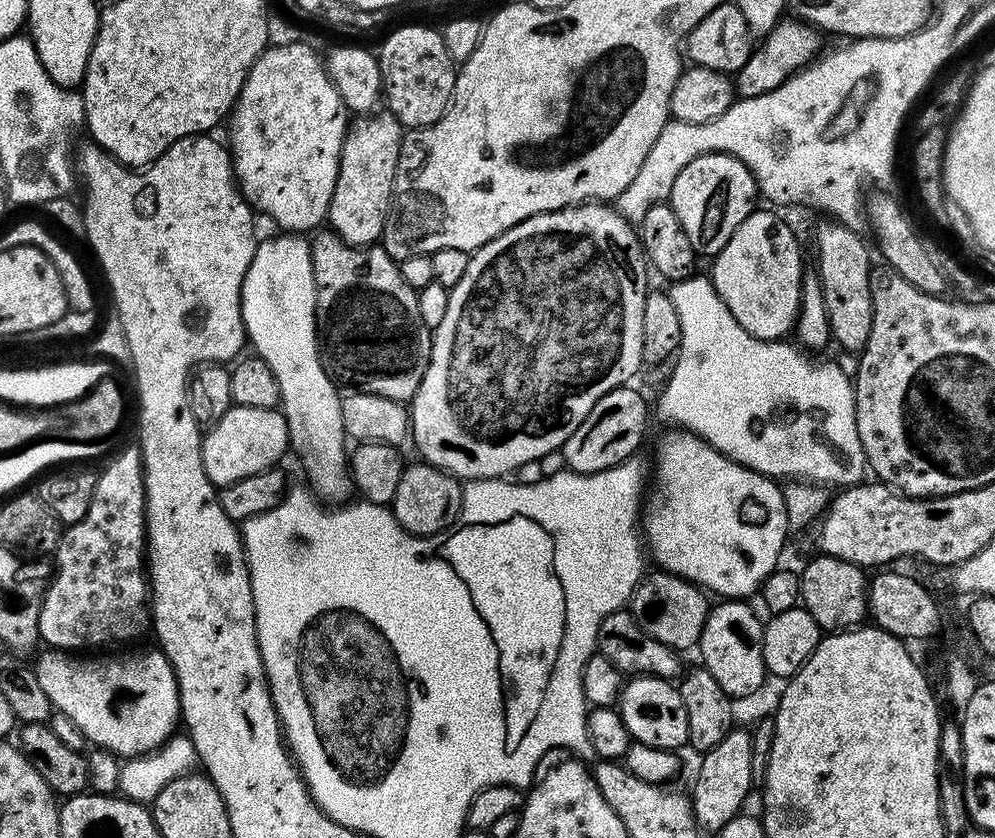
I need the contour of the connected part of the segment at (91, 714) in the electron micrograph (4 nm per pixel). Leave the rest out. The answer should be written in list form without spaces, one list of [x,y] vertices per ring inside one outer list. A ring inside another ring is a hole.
[[[44,650],[44,653],[40,652],[35,657],[34,671],[53,709],[66,714],[78,726],[85,741],[92,743],[93,740],[96,748],[115,752],[117,757],[131,758],[159,748],[177,731],[181,719],[180,687],[176,685],[176,672],[172,669],[172,663],[164,657],[163,651],[155,651],[132,652],[129,656],[96,654],[93,660],[79,660],[76,657],[79,655],[68,650]]]

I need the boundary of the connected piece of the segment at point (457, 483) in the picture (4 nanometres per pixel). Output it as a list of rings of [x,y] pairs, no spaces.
[[[423,462],[409,463],[404,469],[402,478],[398,482],[398,490],[394,491],[390,507],[396,516],[396,521],[410,533],[411,536],[433,536],[443,532],[460,516],[460,507],[464,504],[464,489],[461,481],[448,472],[440,468],[435,468],[432,464]]]

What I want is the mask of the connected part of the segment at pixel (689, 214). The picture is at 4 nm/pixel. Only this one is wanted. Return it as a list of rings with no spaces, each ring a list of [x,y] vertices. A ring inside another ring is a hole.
[[[711,152],[694,158],[694,162],[674,178],[670,197],[674,214],[678,222],[682,222],[682,230],[686,230],[686,238],[690,238],[690,246],[694,246],[701,257],[707,258],[722,251],[734,230],[738,230],[757,207],[756,200],[758,189],[751,168],[725,152]]]

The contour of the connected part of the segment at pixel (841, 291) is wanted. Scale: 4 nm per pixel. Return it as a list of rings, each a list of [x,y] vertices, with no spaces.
[[[828,222],[832,224],[820,224],[816,228],[816,248],[820,251],[820,261],[814,265],[815,271],[820,277],[820,284],[822,286],[822,294],[824,295],[824,301],[826,302],[826,310],[828,311],[828,327],[830,329],[830,336],[833,341],[836,340],[845,348],[848,352],[853,354],[859,354],[864,351],[864,347],[868,344],[870,338],[870,330],[872,329],[872,299],[870,298],[870,274],[874,267],[874,261],[868,257],[868,248],[864,245],[864,240],[860,237],[861,233],[857,229],[849,228],[846,224],[839,222]]]

